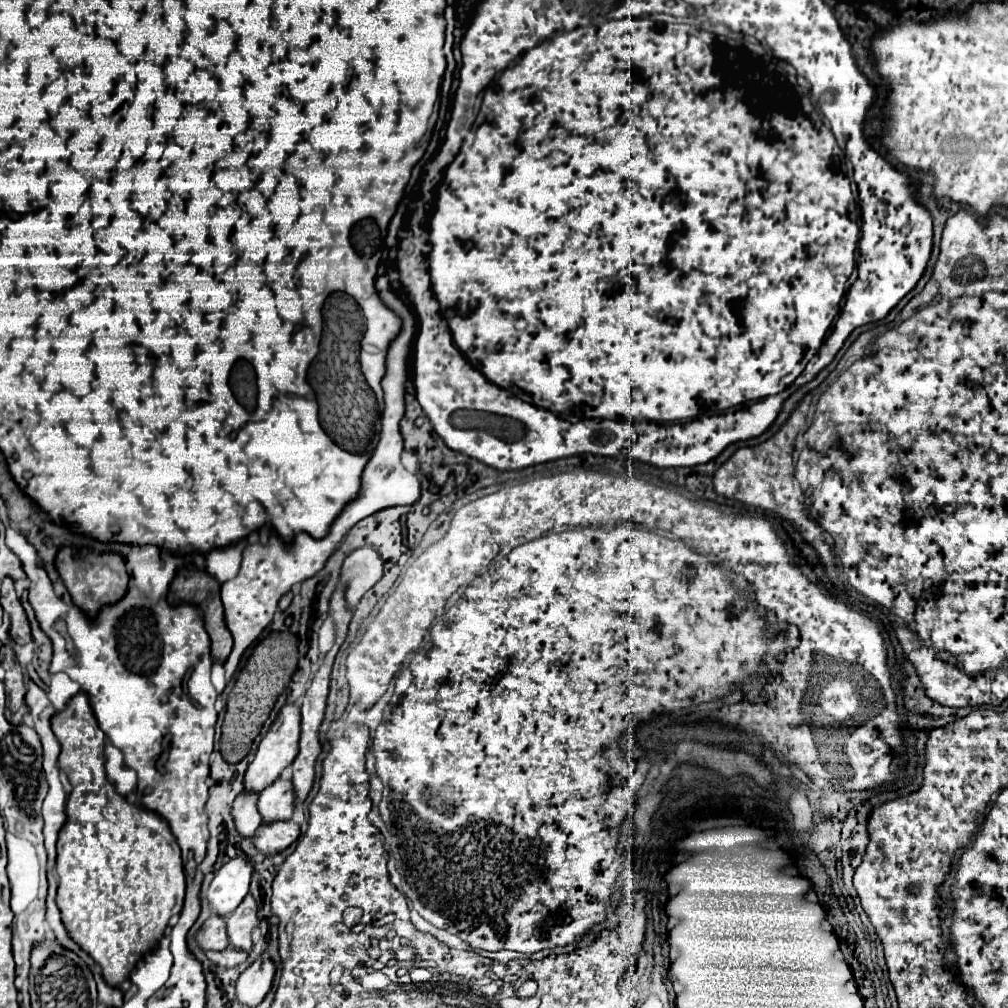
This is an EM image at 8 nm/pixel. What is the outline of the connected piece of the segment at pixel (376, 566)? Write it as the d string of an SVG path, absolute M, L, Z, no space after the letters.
M369 546L351 552L341 568L339 586L345 590L347 608L355 608L361 596L383 576L383 560Z

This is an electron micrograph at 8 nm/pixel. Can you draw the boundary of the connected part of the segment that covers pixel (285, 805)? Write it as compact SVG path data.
M275 780L271 786L267 786L257 800L257 810L263 818L261 824L267 822L279 822L289 820L295 812L295 796L291 780Z

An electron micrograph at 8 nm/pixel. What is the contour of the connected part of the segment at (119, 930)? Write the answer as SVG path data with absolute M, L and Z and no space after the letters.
M77 692L67 702L65 710L55 712L51 730L61 744L59 766L65 770L73 788L65 806L67 820L59 830L57 840L57 906L69 930L69 936L85 952L89 952L97 964L101 964L103 978L111 986L119 986L131 974L139 958L149 952L163 936L171 914L179 914L183 908L185 874L181 850L163 816L139 804L129 804L127 798L121 796L107 780L103 754L105 734L97 724L87 694Z

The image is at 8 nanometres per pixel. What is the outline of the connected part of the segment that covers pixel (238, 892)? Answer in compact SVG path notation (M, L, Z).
M235 858L215 872L207 890L207 900L213 914L227 918L247 896L253 864L249 858Z

